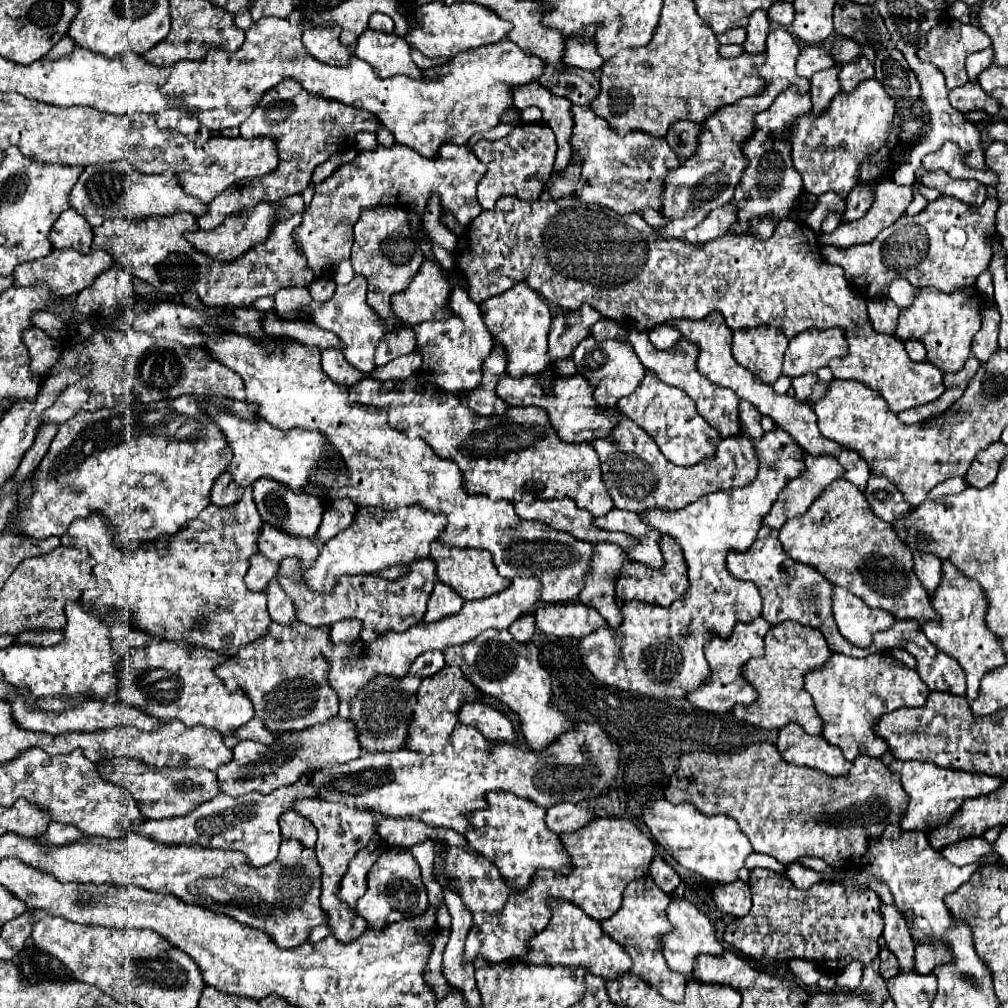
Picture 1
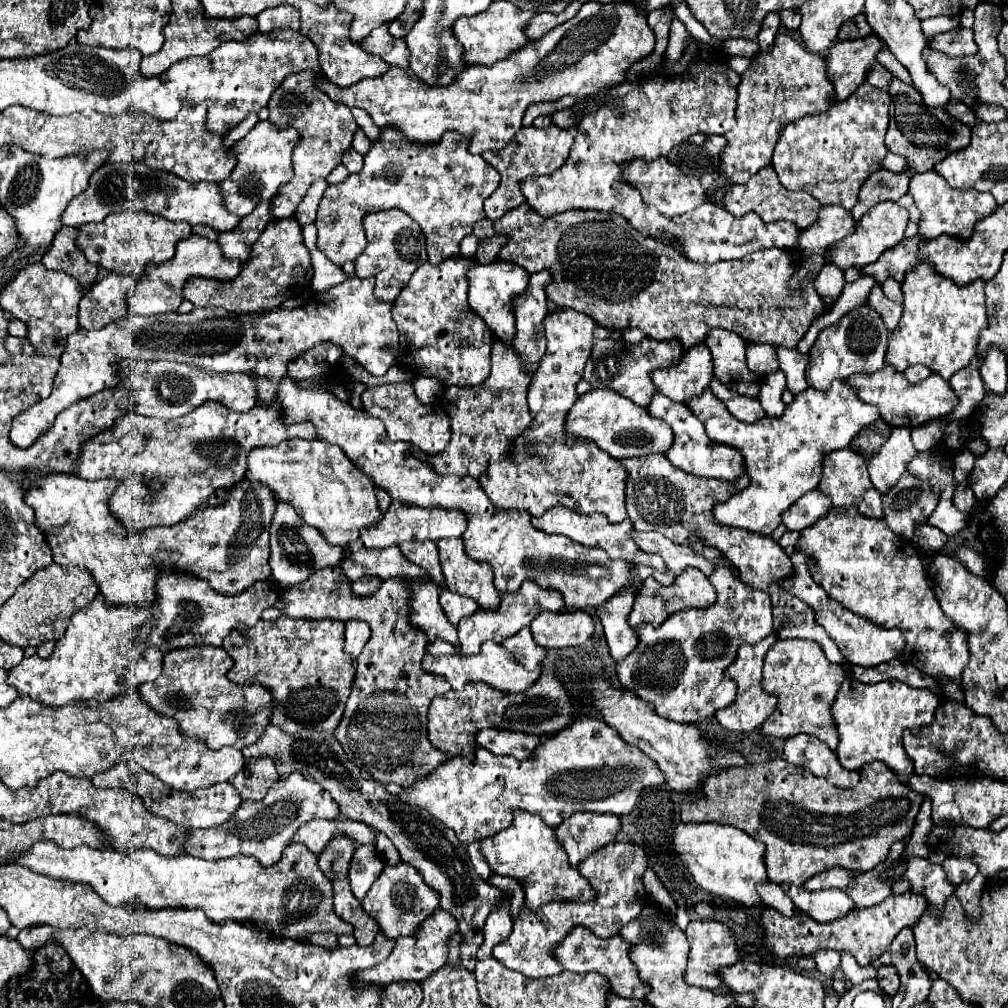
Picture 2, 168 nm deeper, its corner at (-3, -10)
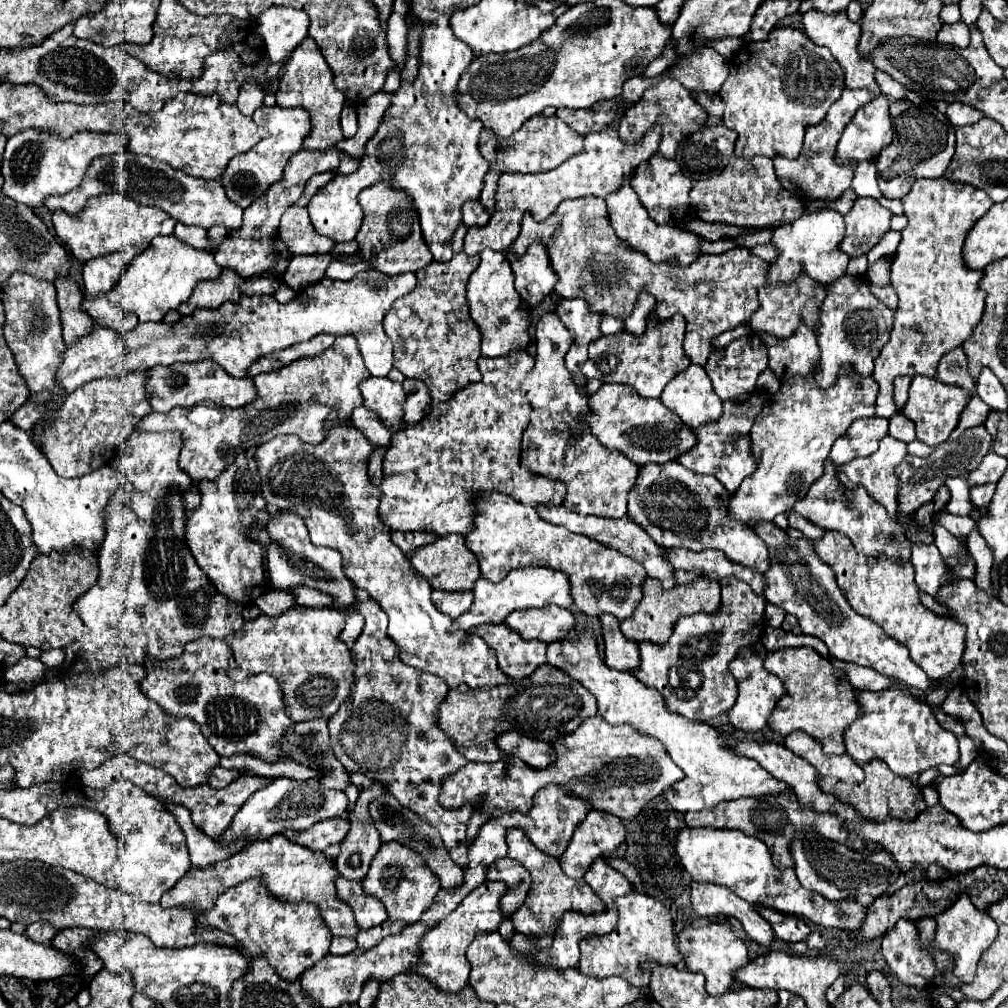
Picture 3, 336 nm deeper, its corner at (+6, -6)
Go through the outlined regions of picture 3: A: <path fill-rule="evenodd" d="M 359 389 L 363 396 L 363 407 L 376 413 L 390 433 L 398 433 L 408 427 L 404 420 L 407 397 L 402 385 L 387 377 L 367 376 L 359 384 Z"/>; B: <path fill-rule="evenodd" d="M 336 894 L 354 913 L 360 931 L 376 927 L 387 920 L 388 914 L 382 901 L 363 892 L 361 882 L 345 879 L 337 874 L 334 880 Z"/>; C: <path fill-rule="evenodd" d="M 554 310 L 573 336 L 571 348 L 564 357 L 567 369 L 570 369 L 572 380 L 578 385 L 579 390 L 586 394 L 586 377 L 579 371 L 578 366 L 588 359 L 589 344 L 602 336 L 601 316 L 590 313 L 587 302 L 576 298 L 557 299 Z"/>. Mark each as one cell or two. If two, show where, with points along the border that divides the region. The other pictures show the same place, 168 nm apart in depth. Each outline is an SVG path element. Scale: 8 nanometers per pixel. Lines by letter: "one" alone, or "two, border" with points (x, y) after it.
A: one
B: one
C: one

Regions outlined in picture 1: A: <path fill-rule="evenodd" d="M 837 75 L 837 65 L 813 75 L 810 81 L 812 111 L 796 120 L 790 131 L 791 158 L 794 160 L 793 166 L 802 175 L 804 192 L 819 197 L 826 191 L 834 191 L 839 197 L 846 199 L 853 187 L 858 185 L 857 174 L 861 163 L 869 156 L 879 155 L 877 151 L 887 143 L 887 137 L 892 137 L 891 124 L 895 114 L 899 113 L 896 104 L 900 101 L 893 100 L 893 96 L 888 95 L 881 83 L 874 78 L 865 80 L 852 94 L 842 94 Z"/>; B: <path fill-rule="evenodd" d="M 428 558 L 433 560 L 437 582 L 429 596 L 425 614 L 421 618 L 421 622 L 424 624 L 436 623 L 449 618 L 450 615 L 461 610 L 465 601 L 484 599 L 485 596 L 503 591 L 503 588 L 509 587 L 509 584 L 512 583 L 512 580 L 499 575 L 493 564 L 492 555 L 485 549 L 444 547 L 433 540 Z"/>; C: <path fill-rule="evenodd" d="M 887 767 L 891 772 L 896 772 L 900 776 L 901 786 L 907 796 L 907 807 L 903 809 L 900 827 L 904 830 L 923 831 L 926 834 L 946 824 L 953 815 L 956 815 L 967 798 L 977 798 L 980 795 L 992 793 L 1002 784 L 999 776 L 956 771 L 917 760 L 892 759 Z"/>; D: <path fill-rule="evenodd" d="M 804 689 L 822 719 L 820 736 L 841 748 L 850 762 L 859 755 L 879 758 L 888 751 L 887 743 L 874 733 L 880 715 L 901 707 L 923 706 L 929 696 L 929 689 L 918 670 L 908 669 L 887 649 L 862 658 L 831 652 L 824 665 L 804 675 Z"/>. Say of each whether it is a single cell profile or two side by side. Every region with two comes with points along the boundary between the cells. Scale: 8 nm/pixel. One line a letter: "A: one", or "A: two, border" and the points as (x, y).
A: two, border (840, 92), (832, 99), (822, 113), (815, 115), (810, 112)
B: two, border (437, 581), (450, 586), (464, 601)
C: one
D: one

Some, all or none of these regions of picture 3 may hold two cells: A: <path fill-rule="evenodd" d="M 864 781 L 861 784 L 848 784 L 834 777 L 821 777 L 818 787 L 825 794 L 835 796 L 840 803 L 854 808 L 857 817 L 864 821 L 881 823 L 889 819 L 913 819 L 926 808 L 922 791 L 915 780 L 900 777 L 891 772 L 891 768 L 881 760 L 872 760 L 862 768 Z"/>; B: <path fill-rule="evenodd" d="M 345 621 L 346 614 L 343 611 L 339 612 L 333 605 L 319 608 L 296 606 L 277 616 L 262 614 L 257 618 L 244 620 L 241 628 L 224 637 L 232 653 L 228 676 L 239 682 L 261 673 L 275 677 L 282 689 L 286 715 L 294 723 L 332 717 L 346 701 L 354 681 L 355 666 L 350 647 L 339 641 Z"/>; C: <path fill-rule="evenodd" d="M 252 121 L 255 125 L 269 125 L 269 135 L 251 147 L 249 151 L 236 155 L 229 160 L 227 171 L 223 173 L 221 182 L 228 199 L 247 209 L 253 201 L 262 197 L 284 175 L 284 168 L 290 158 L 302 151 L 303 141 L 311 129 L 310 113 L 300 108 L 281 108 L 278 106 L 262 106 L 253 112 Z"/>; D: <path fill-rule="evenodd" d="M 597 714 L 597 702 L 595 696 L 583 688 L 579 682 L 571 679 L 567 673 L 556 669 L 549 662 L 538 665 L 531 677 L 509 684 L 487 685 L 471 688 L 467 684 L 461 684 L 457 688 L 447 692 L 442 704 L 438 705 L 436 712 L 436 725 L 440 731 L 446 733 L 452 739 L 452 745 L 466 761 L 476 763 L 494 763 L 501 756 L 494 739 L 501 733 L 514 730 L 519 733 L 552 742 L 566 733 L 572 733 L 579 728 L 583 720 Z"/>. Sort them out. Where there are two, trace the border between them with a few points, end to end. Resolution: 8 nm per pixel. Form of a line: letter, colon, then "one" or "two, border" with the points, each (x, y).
A: one
B: one
C: one
D: one

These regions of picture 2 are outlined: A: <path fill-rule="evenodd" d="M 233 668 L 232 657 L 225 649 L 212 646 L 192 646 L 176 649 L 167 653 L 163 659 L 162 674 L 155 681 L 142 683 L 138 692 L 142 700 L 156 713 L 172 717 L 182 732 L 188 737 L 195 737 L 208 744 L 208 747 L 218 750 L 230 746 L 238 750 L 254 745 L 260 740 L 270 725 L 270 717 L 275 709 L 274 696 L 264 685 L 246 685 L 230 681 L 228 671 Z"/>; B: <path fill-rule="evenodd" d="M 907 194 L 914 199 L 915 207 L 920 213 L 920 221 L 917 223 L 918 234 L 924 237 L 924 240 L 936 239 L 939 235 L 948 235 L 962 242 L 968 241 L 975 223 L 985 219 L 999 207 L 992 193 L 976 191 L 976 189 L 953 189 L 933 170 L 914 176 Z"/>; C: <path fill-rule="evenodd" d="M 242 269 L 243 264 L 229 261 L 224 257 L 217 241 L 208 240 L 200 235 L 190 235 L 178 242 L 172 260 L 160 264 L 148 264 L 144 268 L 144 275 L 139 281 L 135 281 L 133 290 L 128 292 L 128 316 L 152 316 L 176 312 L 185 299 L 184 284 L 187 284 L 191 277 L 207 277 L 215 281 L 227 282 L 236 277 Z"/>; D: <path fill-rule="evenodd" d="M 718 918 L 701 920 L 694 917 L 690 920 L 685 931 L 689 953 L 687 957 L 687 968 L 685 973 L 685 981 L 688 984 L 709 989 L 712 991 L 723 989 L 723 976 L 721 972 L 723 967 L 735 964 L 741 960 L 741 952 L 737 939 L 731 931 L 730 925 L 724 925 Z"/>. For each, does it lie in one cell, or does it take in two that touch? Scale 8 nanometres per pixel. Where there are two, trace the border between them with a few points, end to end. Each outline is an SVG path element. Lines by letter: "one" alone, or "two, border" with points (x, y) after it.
A: one
B: one
C: one
D: one

